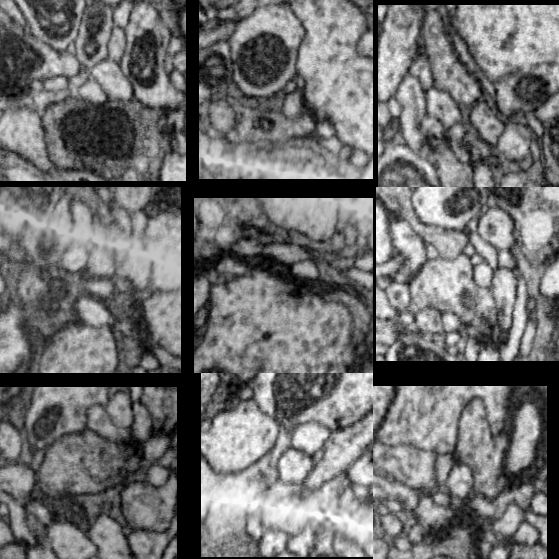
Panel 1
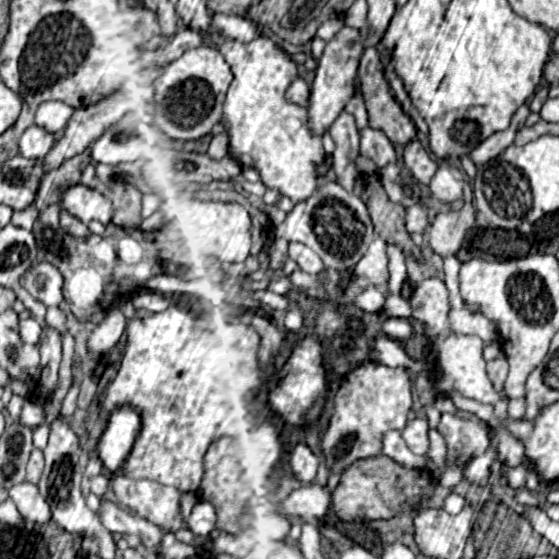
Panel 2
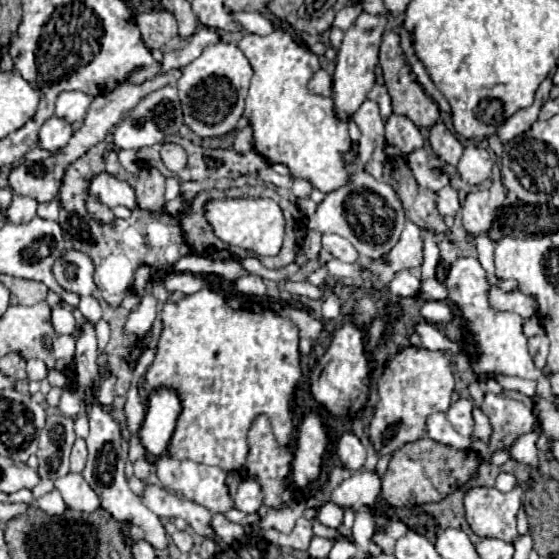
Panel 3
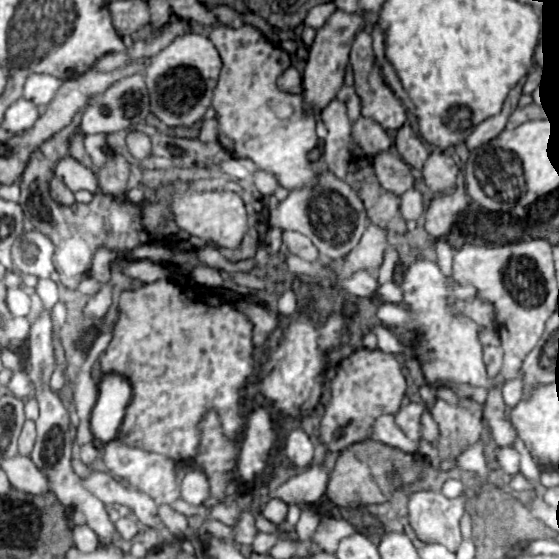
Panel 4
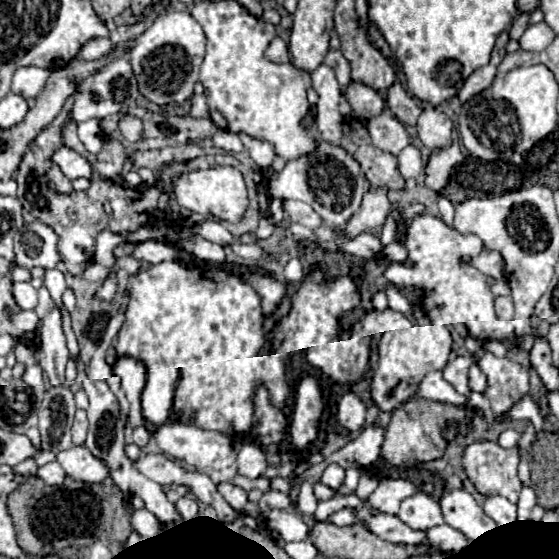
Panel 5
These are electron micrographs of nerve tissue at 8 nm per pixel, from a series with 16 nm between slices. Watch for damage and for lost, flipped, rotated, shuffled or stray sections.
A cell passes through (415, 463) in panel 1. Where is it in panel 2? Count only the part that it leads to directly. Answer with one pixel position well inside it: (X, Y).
(155, 502)

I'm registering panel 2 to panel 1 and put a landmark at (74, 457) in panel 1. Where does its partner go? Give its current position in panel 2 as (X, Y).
(369, 483)

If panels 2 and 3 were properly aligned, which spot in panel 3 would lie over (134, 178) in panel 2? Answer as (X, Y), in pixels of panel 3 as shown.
(155, 162)

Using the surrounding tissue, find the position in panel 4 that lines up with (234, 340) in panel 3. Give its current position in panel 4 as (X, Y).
(189, 331)

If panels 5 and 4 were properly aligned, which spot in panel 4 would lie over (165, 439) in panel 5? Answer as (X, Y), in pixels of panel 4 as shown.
(111, 458)

